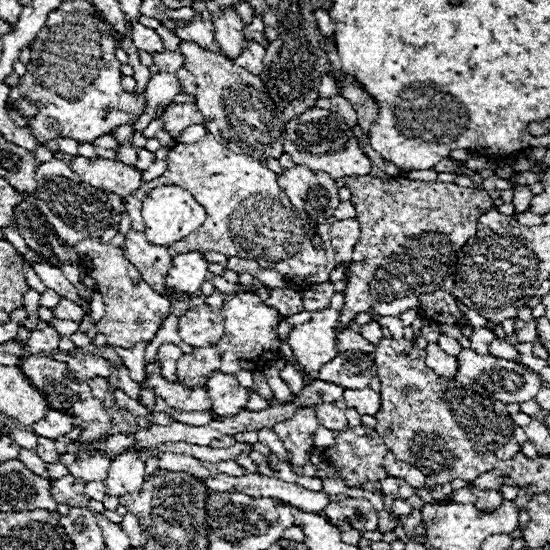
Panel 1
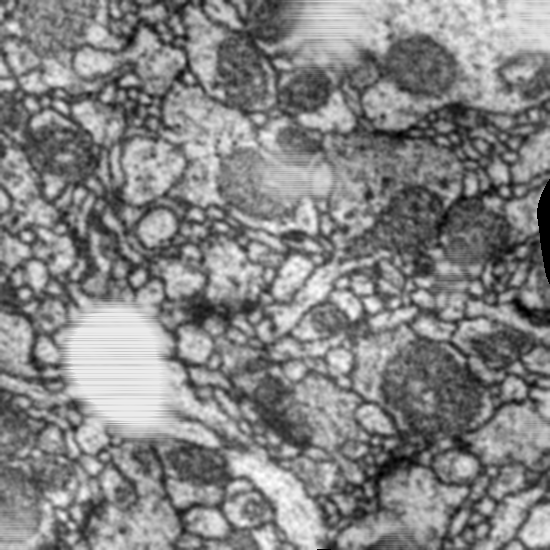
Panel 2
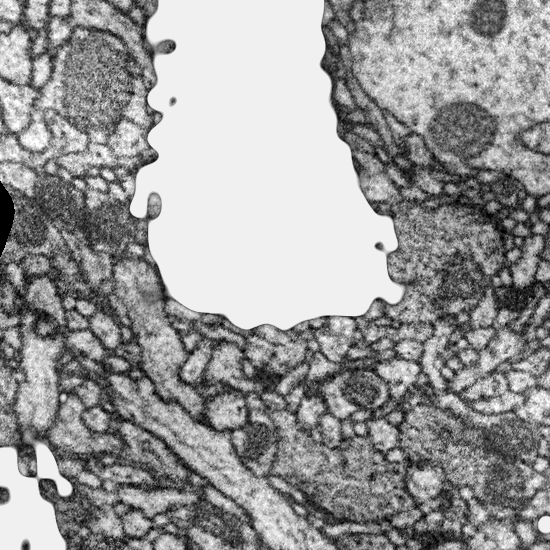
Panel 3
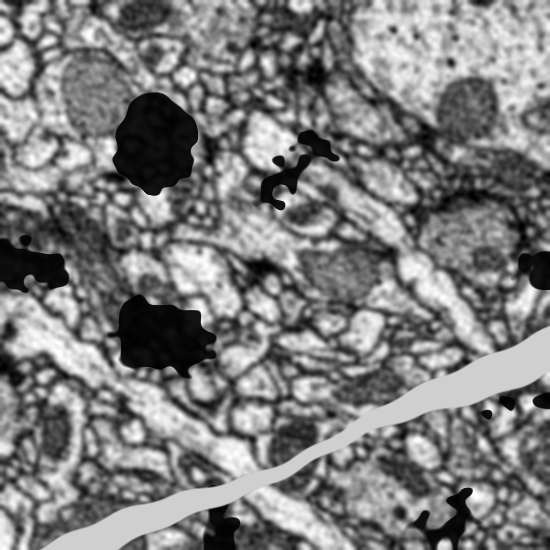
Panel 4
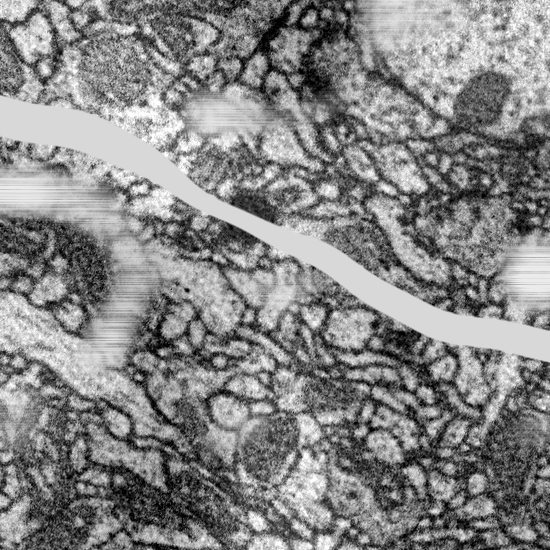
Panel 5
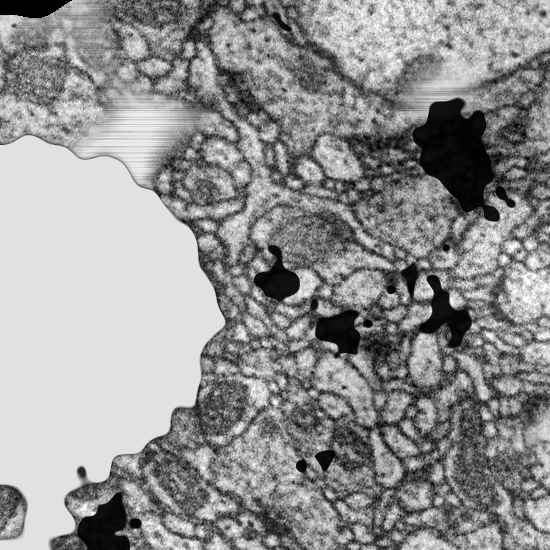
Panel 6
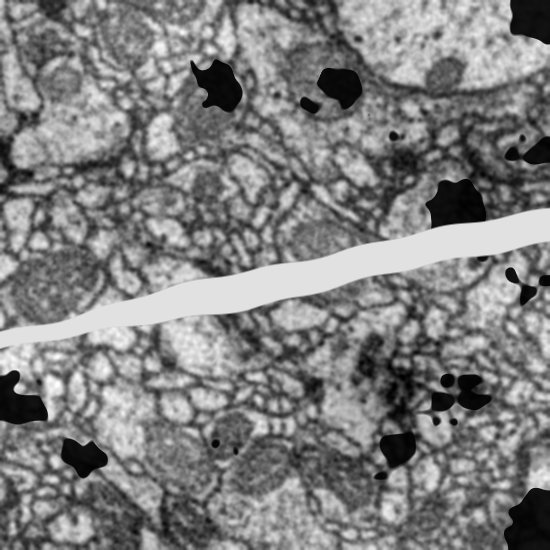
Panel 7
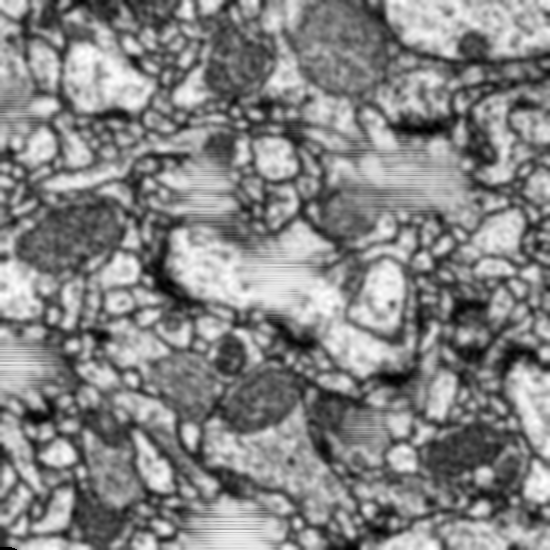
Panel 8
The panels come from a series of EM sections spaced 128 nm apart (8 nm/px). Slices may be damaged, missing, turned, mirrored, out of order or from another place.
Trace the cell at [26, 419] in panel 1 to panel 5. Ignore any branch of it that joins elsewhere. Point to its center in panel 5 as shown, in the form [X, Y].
[150, 465]

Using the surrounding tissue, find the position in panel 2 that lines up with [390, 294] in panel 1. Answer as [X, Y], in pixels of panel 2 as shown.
[367, 252]

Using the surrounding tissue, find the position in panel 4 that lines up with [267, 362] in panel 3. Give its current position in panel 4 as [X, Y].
[294, 371]

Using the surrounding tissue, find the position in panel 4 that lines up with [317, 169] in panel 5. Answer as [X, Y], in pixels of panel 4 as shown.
[316, 191]

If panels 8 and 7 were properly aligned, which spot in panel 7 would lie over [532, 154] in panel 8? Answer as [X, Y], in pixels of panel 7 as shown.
[517, 182]

